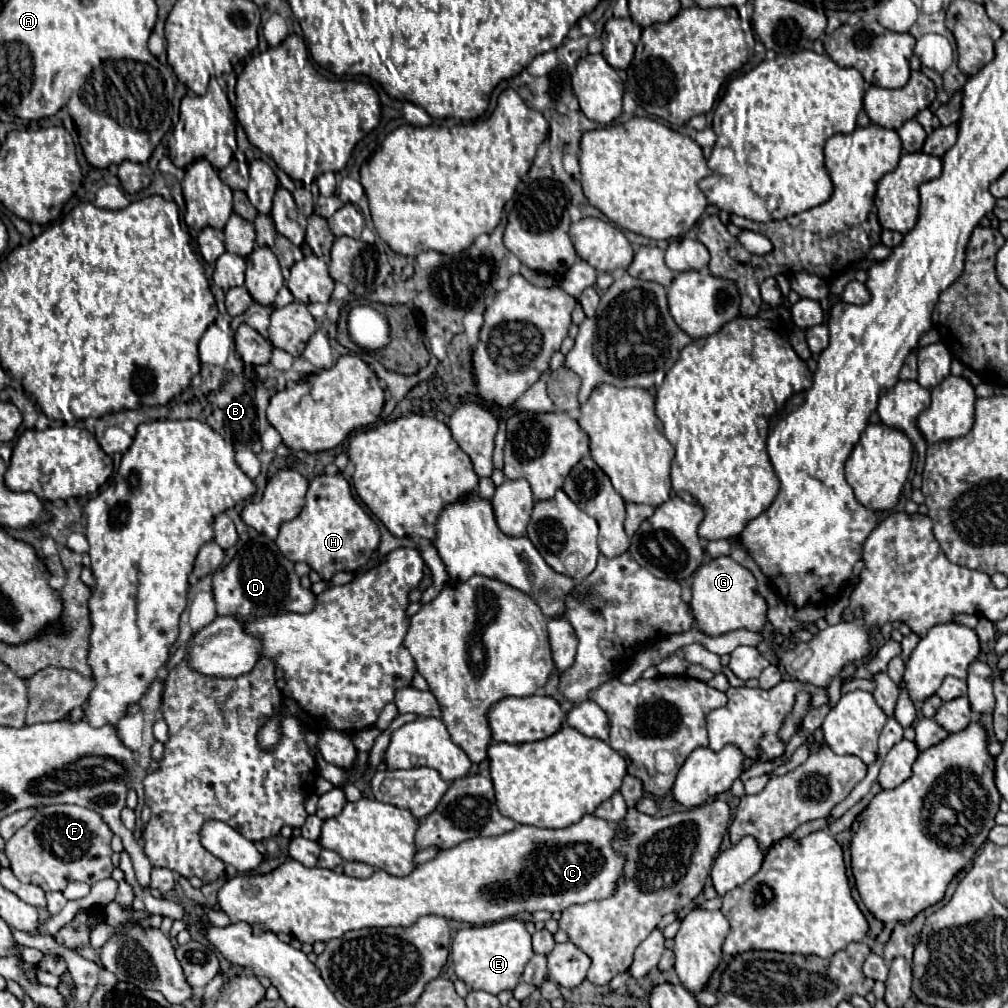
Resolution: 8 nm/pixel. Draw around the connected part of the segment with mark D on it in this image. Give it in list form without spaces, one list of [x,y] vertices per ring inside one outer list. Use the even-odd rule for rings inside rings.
[[[265,536],[247,542],[225,568],[213,574],[213,598],[217,604],[217,616],[233,614],[265,618],[283,612],[311,612],[317,604],[313,590],[305,590],[299,584],[293,562],[287,560],[277,544]]]

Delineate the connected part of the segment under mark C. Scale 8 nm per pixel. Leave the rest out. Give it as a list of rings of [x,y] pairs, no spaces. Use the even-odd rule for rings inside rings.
[[[587,814],[583,816],[579,822],[567,826],[567,828],[559,828],[559,830],[553,830],[553,828],[537,828],[537,826],[523,826],[523,824],[517,824],[511,832],[505,832],[505,834],[499,834],[499,836],[491,836],[491,838],[473,838],[473,840],[465,840],[461,844],[457,844],[455,848],[449,848],[449,850],[441,850],[433,860],[417,866],[409,876],[403,876],[403,878],[397,878],[397,876],[391,876],[387,874],[385,870],[375,870],[373,876],[365,878],[365,880],[359,880],[359,878],[351,878],[351,876],[345,876],[345,874],[337,874],[333,870],[327,870],[327,868],[307,868],[303,866],[301,862],[297,860],[287,860],[283,862],[281,866],[277,866],[275,870],[267,872],[267,874],[237,874],[233,878],[229,878],[225,884],[233,884],[233,888],[229,888],[229,900],[245,900],[245,910],[241,908],[231,908],[229,910],[229,918],[231,922],[237,922],[237,920],[245,920],[253,926],[259,926],[263,924],[267,930],[279,934],[291,934],[293,938],[297,938],[299,942],[307,942],[307,944],[313,944],[313,942],[329,942],[331,938],[339,938],[343,936],[345,932],[349,930],[361,930],[361,928],[383,928],[383,926],[411,926],[413,922],[417,922],[421,916],[427,916],[427,914],[437,914],[437,916],[443,916],[443,918],[453,918],[453,920],[459,920],[459,922],[469,922],[469,924],[491,924],[491,922],[497,922],[497,920],[505,920],[505,918],[515,918],[517,914],[521,912],[537,912],[537,910],[547,910],[547,912],[561,912],[565,910],[567,906],[571,904],[583,904],[583,902],[589,902],[589,900],[601,900],[605,896],[611,896],[613,894],[613,888],[615,888],[615,882],[621,874],[621,868],[623,868],[623,856],[619,856],[617,852],[613,852],[611,848],[611,838],[615,834],[615,828],[607,822],[607,820],[601,820],[593,814]]]

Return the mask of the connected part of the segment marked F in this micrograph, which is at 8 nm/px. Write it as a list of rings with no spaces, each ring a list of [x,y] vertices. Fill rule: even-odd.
[[[71,804],[47,806],[43,812],[37,810],[37,814],[7,840],[5,854],[13,874],[23,884],[35,884],[45,892],[63,890],[73,880],[95,884],[111,876],[111,838],[113,832],[97,812]]]

